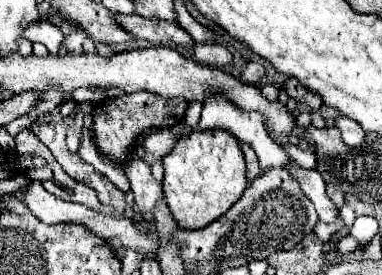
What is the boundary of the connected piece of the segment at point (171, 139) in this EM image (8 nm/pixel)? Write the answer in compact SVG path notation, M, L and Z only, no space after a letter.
M162 129L162 131L156 131L152 135L148 135L144 139L144 149L146 149L146 161L152 165L154 161L162 161L162 157L174 147L178 137L174 137L168 129Z

